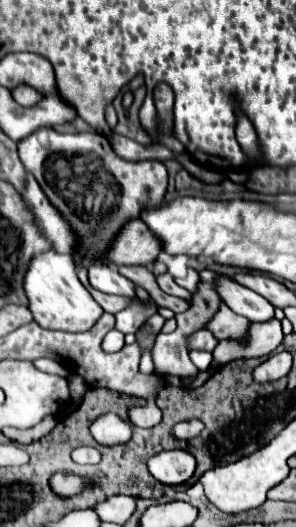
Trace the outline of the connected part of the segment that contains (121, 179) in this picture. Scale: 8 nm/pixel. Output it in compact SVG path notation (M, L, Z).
M42 129L18 143L18 155L26 171L40 183L44 195L48 195L48 201L80 235L82 249L74 259L78 267L104 263L104 253L124 223L138 219L144 207L160 207L168 187L168 173L160 161L124 161L112 151L106 137L98 133L60 135L52 129Z

